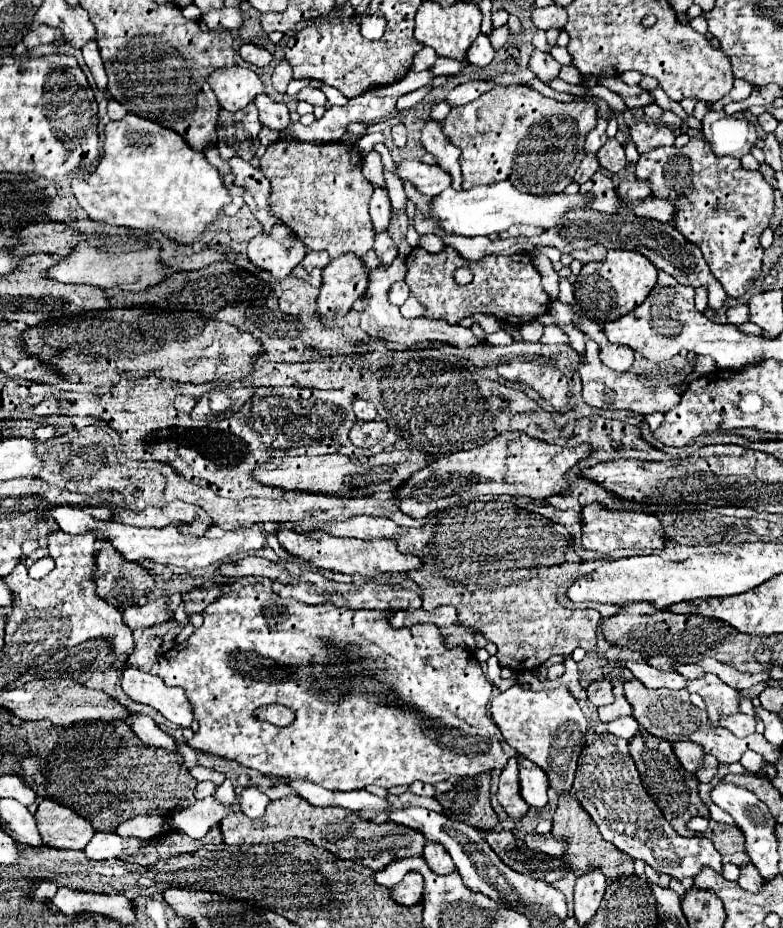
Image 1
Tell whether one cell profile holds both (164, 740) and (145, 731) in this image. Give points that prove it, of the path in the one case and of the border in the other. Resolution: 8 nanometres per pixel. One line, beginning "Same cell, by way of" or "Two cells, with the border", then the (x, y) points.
Same cell, by way of (154, 736)

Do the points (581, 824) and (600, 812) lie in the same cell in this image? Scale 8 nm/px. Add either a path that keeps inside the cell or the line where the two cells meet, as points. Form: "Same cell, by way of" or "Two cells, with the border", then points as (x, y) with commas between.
Two cells, with the border (575, 798), (581, 803), (582, 809), (585, 809), (586, 813), (590, 814), (593, 822), (597, 824), (601, 836), (631, 858)

